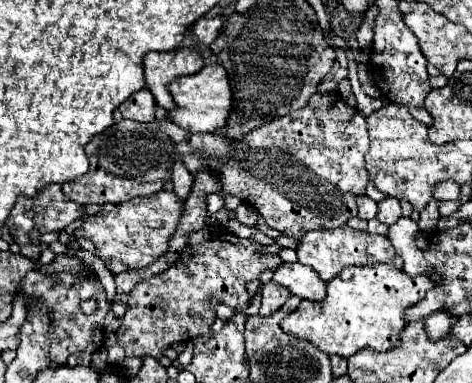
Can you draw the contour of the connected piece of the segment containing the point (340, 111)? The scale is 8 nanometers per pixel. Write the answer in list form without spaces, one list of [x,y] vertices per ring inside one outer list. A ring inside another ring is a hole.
[[[314,93],[304,109],[290,111],[290,115],[278,117],[264,127],[258,127],[250,131],[244,141],[228,143],[226,139],[220,139],[212,133],[190,133],[174,125],[170,119],[164,119],[160,123],[134,123],[130,119],[122,119],[114,125],[110,125],[100,135],[94,135],[90,143],[86,145],[86,155],[90,159],[90,169],[86,175],[80,175],[78,179],[64,183],[62,193],[78,203],[78,205],[102,205],[102,203],[124,203],[134,197],[150,197],[158,191],[162,191],[162,183],[170,179],[170,169],[174,165],[174,159],[180,159],[190,167],[190,173],[196,175],[202,167],[216,169],[222,177],[222,187],[226,193],[232,193],[240,197],[244,203],[252,205],[272,229],[278,229],[280,233],[302,239],[304,233],[312,229],[336,229],[346,225],[350,217],[356,217],[358,205],[356,197],[366,195],[368,175],[366,175],[366,161],[364,155],[368,151],[368,129],[366,119],[360,115],[356,107],[350,107],[342,97],[338,95],[320,95]],[[284,159],[288,161],[282,165]]]

